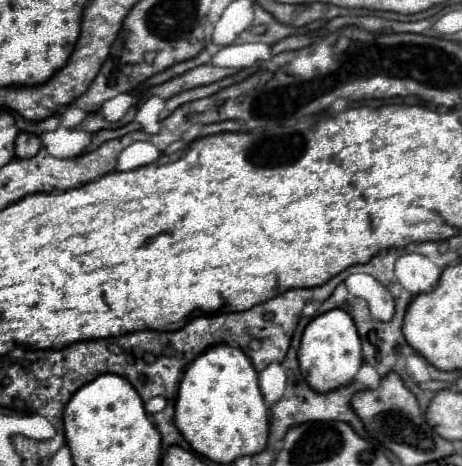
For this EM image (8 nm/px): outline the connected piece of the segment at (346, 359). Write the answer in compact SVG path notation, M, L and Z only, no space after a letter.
M332 309L328 313L314 317L306 325L298 349L300 373L310 383L310 387L314 387L314 391L332 391L334 387L348 385L354 379L354 375L364 363L360 351L362 345L352 315L344 309Z

